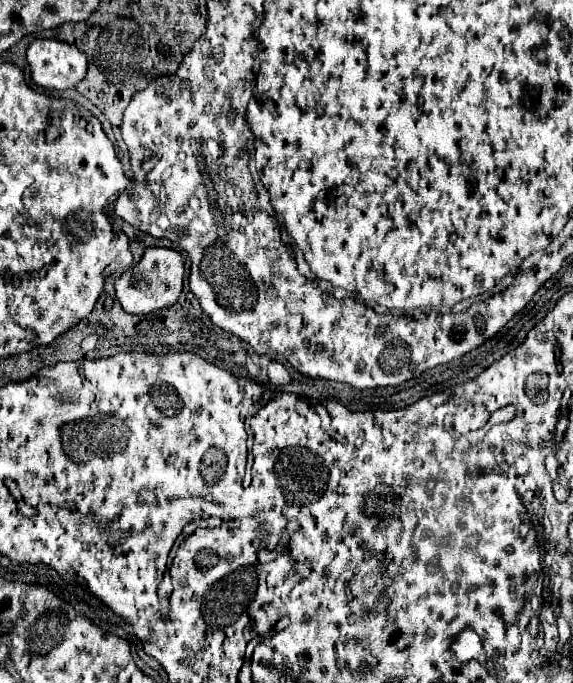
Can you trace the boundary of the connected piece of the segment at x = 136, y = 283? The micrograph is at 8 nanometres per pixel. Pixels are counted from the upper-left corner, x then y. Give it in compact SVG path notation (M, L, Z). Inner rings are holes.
M152 247L146 249L144 257L134 269L126 271L116 281L116 295L124 311L134 315L146 315L150 311L158 311L174 305L182 291L182 279L184 279L184 257L168 247Z

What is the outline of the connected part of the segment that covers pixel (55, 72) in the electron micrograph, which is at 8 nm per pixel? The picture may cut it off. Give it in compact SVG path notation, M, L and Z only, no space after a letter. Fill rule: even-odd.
M34 39L28 47L28 65L36 85L72 89L86 75L86 55L58 39Z

